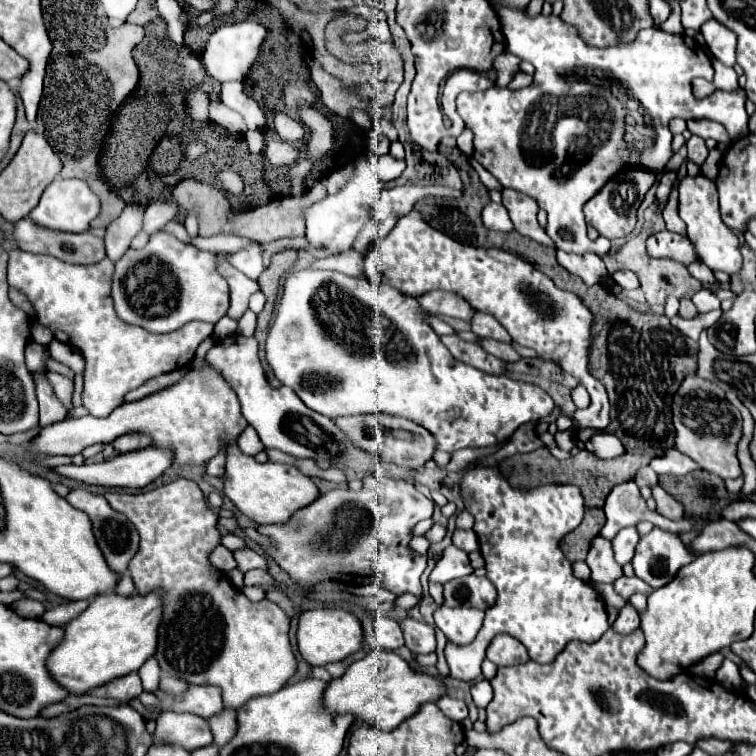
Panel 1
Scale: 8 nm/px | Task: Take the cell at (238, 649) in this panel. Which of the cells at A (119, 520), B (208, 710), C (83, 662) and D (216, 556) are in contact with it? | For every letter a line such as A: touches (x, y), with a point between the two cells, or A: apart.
A: touches (130, 523)
B: touches (212, 685)
C: touches (162, 614)
D: touches (212, 563)

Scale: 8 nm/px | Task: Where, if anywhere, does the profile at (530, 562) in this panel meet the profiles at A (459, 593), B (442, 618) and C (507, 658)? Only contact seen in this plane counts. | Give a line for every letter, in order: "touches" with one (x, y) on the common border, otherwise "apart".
A: touches (494, 589)
B: touches (474, 636)
C: touches (512, 637)

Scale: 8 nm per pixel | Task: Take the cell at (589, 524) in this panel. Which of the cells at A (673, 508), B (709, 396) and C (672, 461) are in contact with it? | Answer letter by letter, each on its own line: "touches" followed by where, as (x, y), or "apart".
A: apart
B: touches (671, 407)
C: touches (660, 455)

